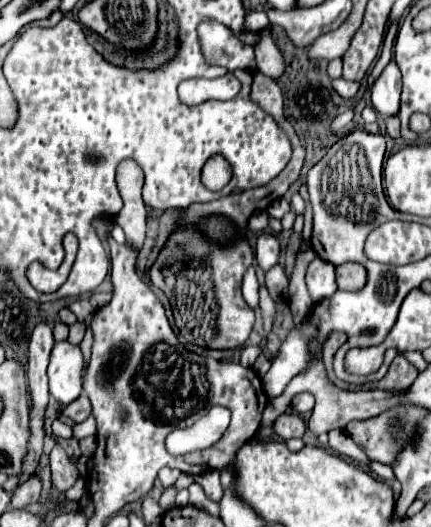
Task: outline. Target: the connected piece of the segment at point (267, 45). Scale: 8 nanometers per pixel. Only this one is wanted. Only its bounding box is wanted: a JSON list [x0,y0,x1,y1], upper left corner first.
[255,27,283,79]

